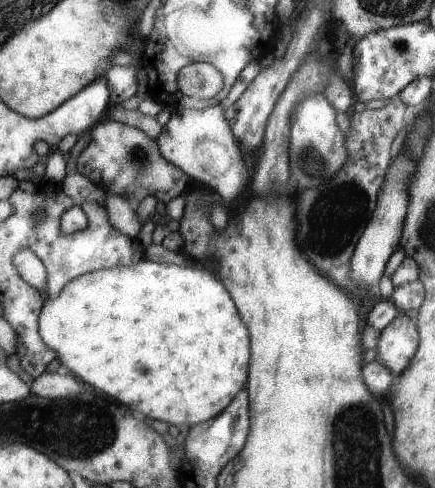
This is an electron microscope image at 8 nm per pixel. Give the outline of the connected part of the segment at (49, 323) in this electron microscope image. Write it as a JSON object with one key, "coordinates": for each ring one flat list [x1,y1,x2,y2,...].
{"coordinates":[[145,258,131,266,99,269,81,275,73,279,56,299,47,299,40,314,40,333,49,348,57,352,63,370,78,376,95,391,101,390,107,396,115,398,117,402,133,406,133,410,143,410,145,416,149,416,153,420,163,420,169,425,187,424,192,427,217,418,235,400,235,396,241,392,241,388,245,388,245,384,249,380,249,362,251,362,249,330,233,302,233,296,229,294,229,290,213,274,209,276,209,272,205,268,189,268,187,266,181,268,181,266,151,262]]}

